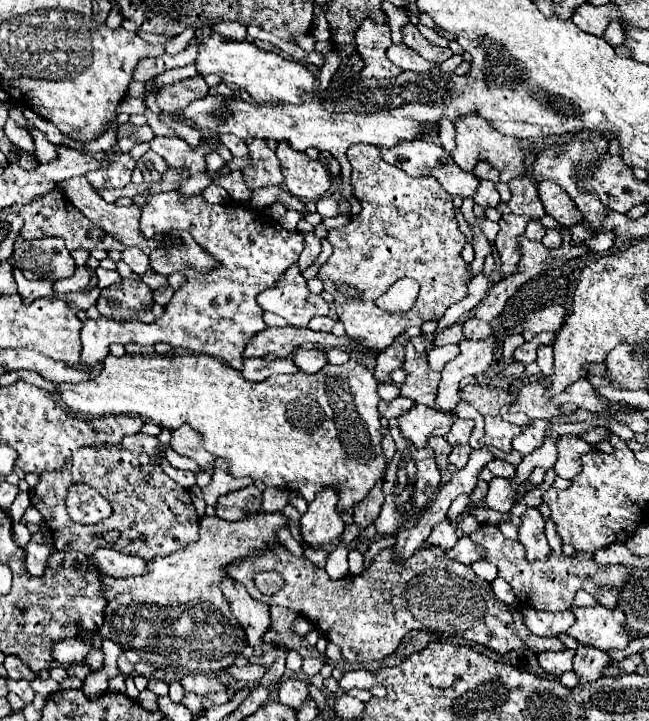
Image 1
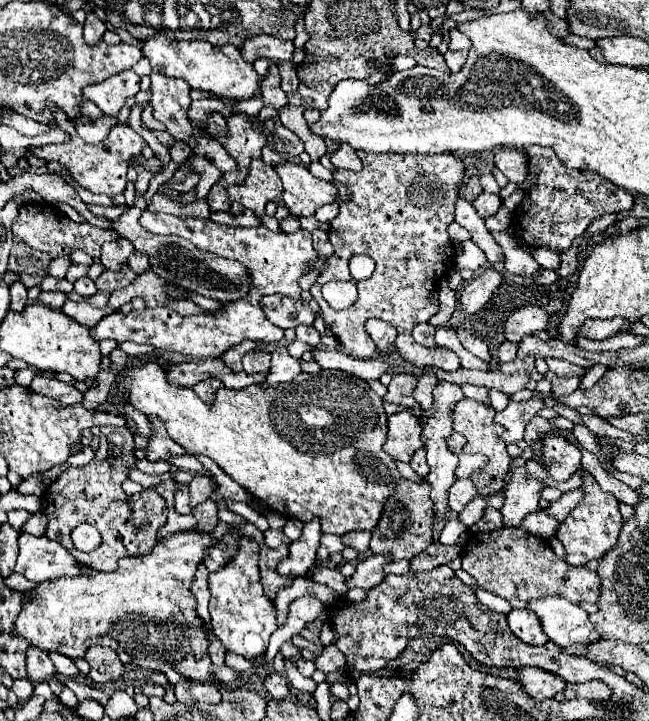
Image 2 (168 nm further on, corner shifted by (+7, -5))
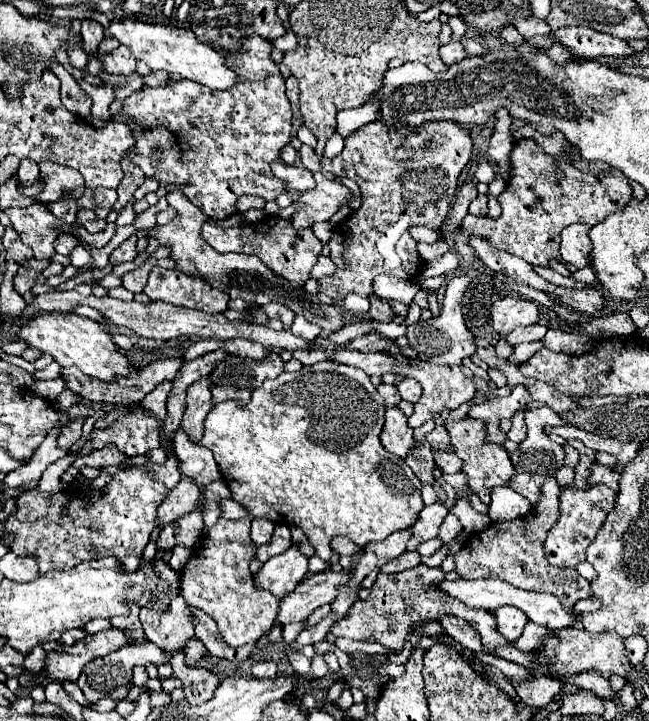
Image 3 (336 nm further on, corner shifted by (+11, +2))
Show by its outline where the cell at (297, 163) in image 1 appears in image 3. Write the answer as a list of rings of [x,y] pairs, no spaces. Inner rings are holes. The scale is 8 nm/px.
[[[313,173],[313,177],[317,187],[301,195],[305,209],[291,217],[291,225],[295,229],[309,229],[317,221],[329,221],[343,205],[351,203],[353,199],[353,193],[339,181],[327,179],[321,173]]]

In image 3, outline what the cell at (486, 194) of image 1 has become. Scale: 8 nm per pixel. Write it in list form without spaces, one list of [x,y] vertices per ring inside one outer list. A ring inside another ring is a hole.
[[[477,195],[469,205],[469,213],[485,217],[487,215],[487,195]]]

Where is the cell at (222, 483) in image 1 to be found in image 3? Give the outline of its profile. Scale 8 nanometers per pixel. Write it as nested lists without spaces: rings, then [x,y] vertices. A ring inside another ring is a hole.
[[[183,477],[177,483],[177,487],[167,493],[165,503],[161,503],[161,509],[157,509],[157,527],[163,529],[175,519],[191,513],[199,505],[199,499],[201,499],[199,487],[187,477]]]

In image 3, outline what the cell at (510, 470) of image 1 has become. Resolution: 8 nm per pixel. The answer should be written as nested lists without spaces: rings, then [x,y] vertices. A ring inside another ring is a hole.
[[[435,451],[435,465],[443,473],[457,473],[461,469],[461,459],[455,453],[445,453],[445,451]]]

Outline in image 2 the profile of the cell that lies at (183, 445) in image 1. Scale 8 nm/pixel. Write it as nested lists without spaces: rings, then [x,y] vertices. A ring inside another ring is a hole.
[[[153,420],[151,422],[151,436],[149,436],[149,444],[147,444],[147,458],[149,460],[169,460],[175,456],[185,456],[183,448],[173,442],[173,438],[167,434],[165,424],[161,424],[161,420]]]

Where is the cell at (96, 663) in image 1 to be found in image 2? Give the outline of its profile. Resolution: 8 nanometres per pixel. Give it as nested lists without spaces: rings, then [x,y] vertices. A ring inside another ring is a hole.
[[[49,652],[49,658],[53,660],[53,664],[55,664],[55,668],[57,668],[57,672],[61,676],[65,676],[65,678],[79,676],[79,670],[77,670],[77,666],[75,666],[75,662],[71,658],[67,658],[63,654],[57,654],[57,652]]]

